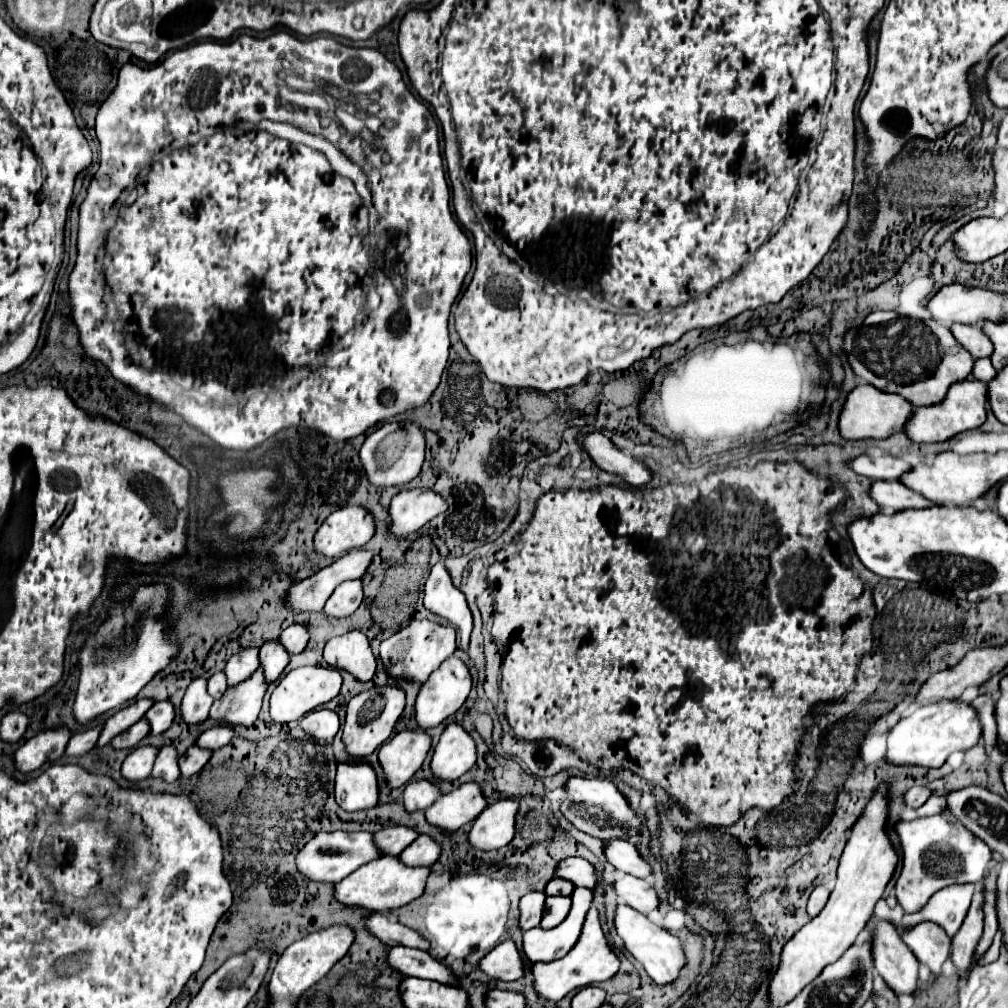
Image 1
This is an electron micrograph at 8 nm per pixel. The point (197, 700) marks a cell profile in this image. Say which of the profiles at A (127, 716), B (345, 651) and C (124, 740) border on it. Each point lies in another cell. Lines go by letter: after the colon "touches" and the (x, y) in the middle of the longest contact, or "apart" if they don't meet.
A: apart
B: apart
C: apart

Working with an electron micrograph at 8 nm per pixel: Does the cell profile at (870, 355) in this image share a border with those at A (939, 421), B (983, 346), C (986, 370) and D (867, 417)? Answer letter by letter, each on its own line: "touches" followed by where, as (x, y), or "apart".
A: touches (945, 393)
B: touches (959, 343)
C: touches (971, 368)
D: touches (888, 392)

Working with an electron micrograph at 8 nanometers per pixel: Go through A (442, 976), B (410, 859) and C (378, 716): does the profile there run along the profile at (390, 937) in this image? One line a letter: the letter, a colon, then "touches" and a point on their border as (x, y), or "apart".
A: touches (409, 947)
B: apart
C: apart

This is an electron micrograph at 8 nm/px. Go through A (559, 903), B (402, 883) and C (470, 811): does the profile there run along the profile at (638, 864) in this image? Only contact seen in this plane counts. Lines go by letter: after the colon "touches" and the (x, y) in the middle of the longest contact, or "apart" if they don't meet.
A: apart
B: apart
C: apart

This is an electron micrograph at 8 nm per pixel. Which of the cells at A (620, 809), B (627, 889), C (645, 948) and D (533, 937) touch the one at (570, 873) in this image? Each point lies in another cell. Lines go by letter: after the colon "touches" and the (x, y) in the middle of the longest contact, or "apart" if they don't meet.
A: apart
B: apart
C: apart
D: touches (584, 886)

